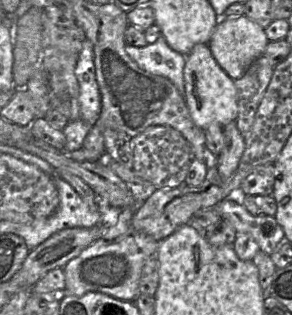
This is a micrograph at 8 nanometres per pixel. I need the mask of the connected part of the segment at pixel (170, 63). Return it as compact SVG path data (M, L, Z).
M162 35L154 43L147 44L143 47L126 44L125 52L140 69L169 79L185 98L184 67L186 56L172 50Z

